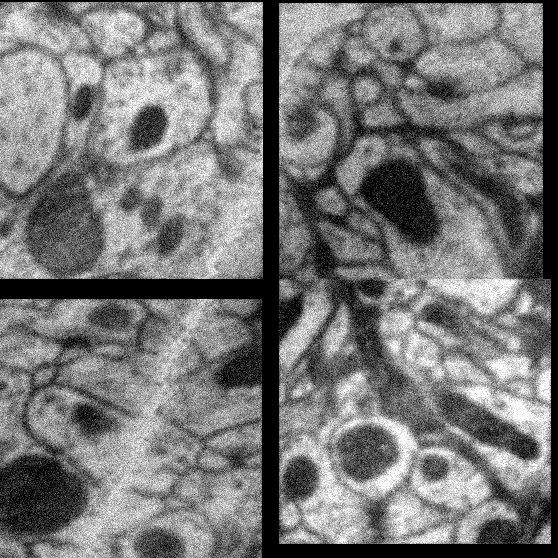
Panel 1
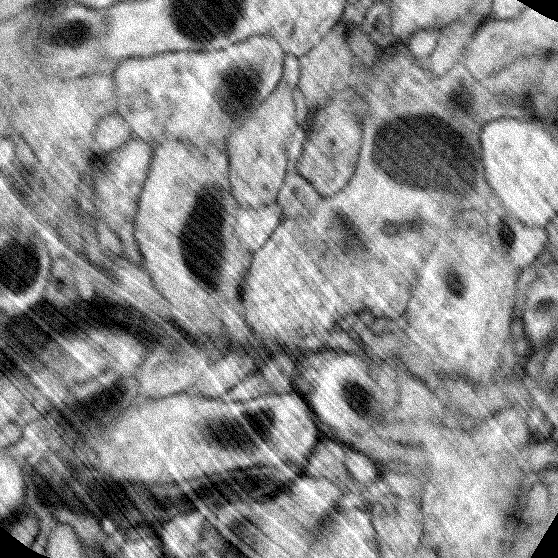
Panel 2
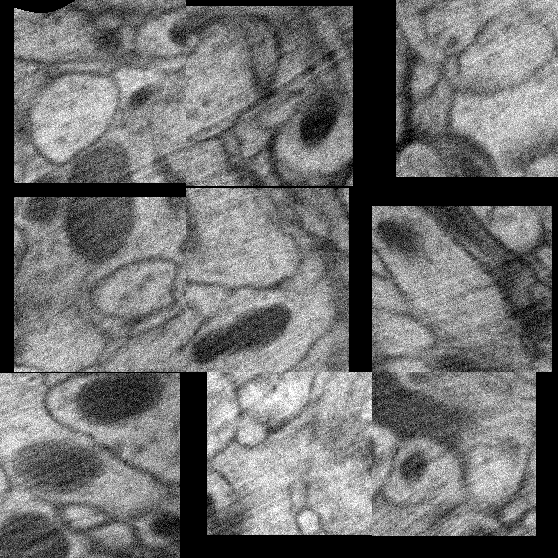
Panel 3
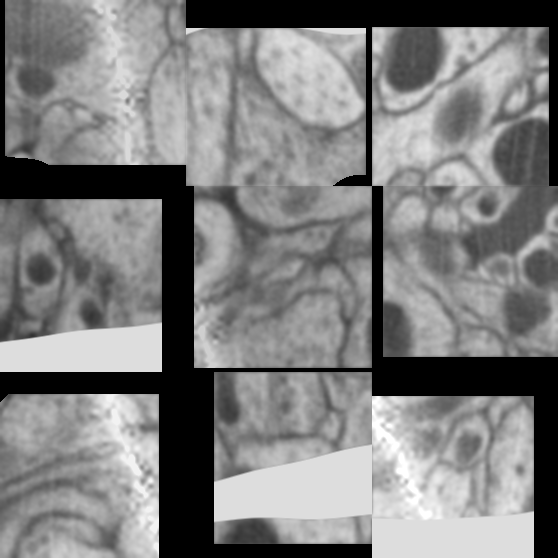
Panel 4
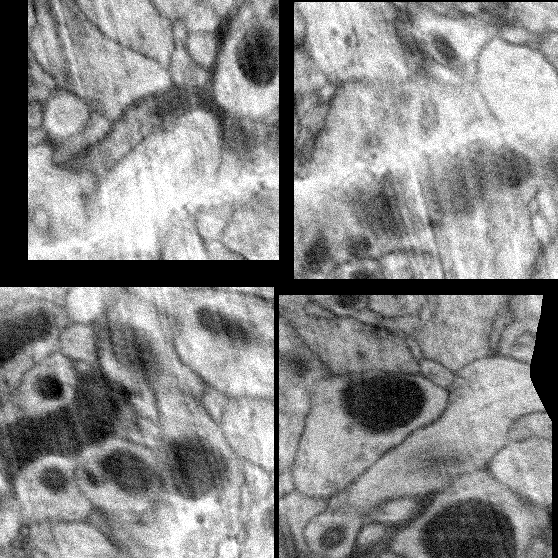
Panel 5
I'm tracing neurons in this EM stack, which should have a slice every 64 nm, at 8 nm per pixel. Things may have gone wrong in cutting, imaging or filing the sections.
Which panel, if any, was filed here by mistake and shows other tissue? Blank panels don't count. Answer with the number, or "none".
none

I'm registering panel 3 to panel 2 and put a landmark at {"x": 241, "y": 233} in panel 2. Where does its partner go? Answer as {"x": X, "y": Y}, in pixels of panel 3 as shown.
{"x": 221, "y": 307}

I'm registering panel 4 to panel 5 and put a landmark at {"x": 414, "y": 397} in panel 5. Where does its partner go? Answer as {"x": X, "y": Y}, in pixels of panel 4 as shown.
{"x": 402, "y": 80}

